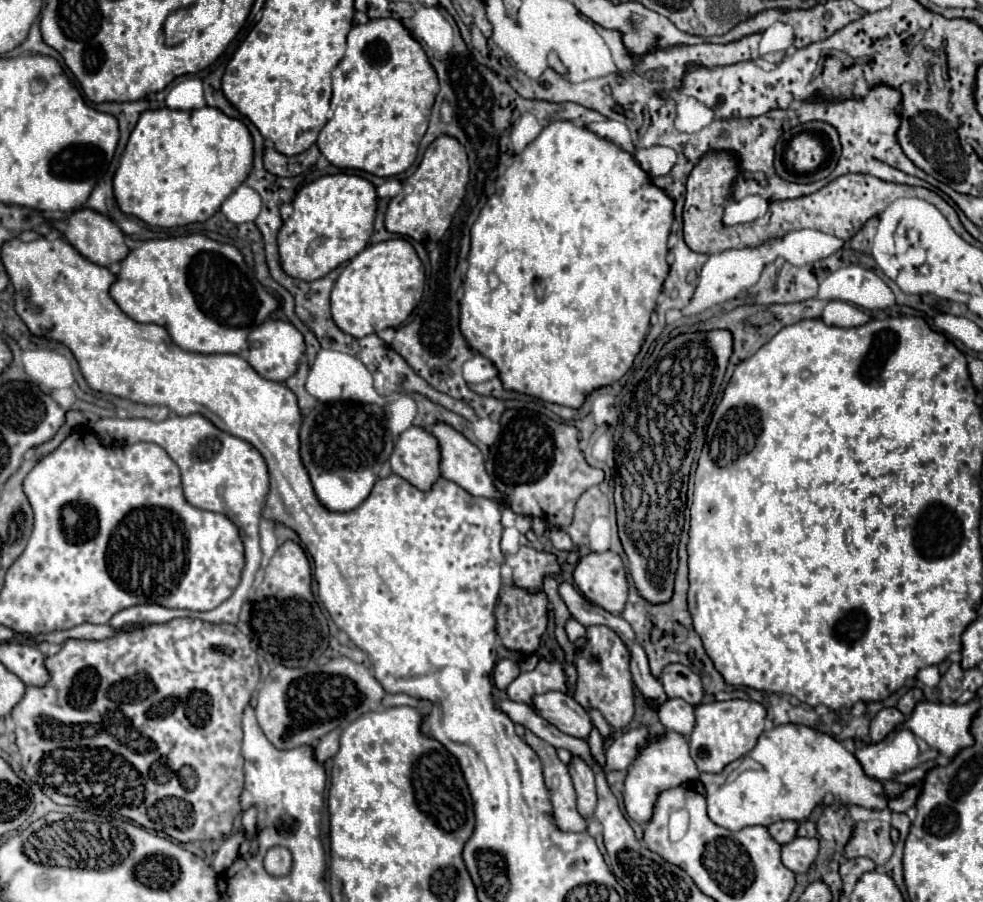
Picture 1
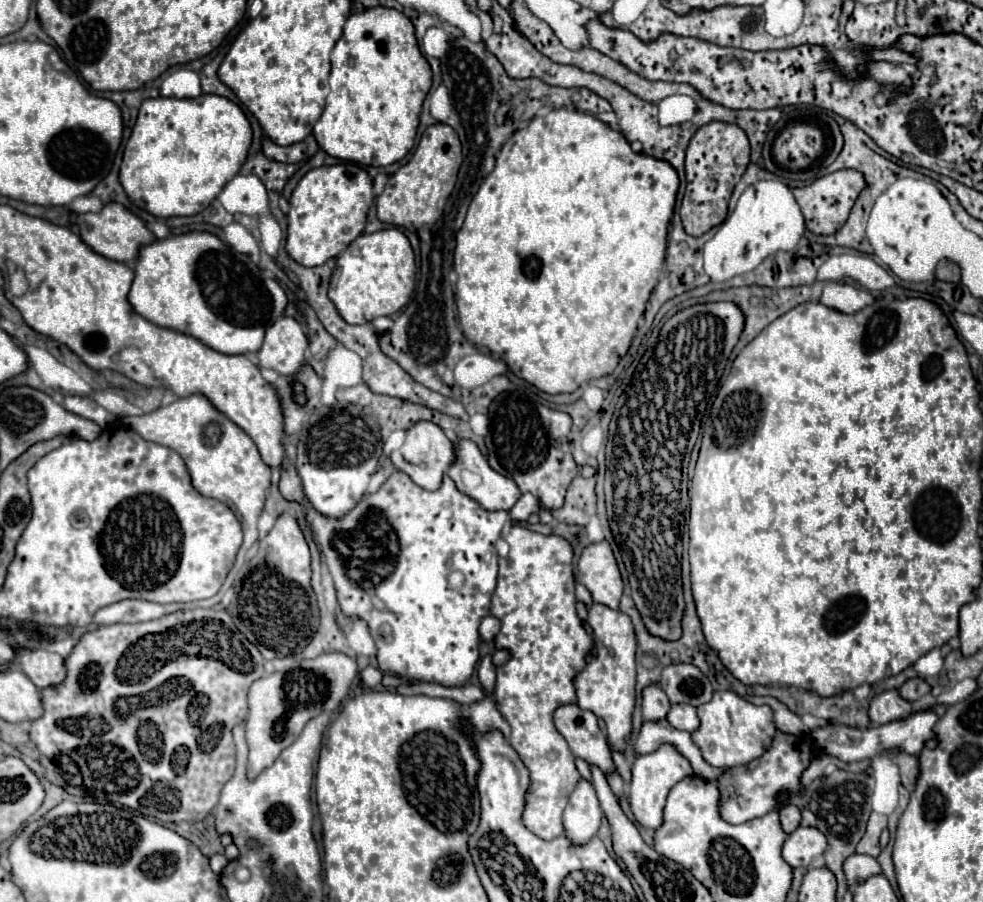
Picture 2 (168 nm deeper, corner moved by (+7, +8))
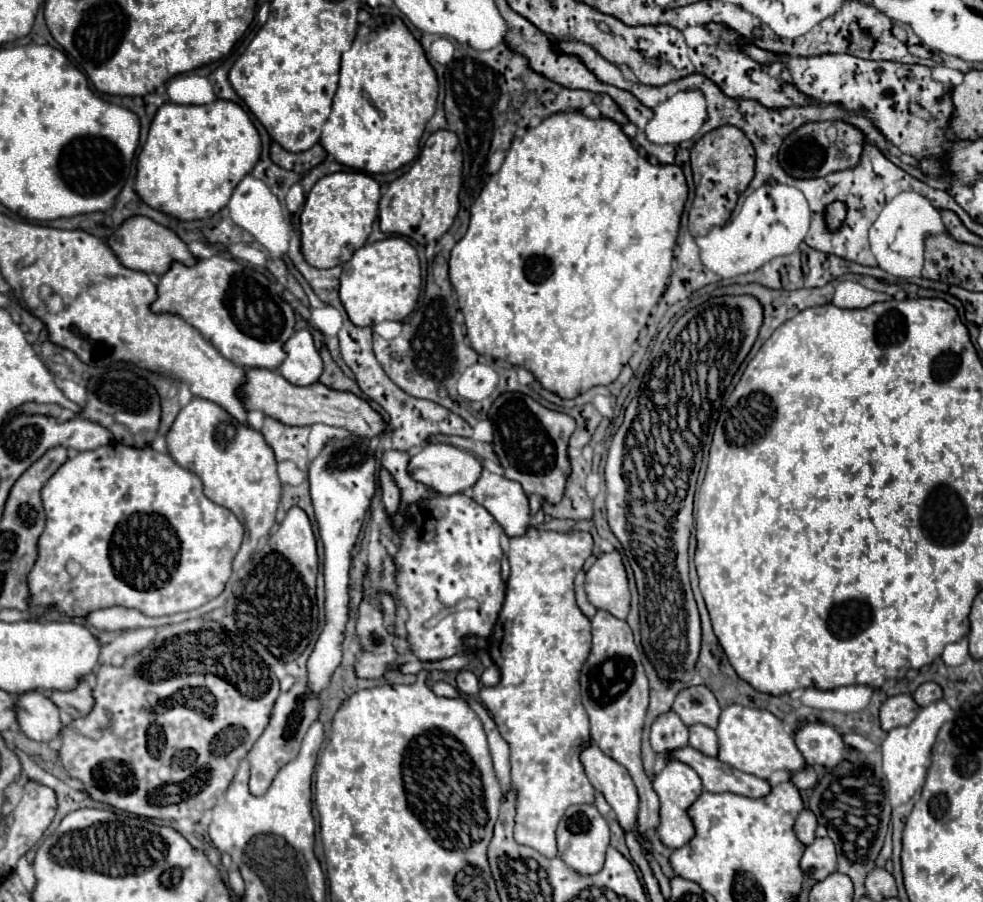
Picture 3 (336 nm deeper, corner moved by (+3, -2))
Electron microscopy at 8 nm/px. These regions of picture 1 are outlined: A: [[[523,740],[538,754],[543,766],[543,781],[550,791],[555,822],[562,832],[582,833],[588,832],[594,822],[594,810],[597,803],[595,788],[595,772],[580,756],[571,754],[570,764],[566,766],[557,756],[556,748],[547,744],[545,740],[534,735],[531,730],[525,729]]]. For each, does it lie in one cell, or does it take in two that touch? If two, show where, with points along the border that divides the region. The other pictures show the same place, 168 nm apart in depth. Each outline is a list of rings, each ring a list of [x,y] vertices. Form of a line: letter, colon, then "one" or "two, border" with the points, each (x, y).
A: two, border (567, 766), (576, 795), (577, 809), (591, 822)

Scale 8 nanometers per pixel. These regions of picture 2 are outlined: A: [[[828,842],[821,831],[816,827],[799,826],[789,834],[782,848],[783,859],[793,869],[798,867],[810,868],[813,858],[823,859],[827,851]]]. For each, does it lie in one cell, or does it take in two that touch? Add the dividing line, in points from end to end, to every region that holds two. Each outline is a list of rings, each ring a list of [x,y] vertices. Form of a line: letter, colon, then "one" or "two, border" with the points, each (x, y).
A: one

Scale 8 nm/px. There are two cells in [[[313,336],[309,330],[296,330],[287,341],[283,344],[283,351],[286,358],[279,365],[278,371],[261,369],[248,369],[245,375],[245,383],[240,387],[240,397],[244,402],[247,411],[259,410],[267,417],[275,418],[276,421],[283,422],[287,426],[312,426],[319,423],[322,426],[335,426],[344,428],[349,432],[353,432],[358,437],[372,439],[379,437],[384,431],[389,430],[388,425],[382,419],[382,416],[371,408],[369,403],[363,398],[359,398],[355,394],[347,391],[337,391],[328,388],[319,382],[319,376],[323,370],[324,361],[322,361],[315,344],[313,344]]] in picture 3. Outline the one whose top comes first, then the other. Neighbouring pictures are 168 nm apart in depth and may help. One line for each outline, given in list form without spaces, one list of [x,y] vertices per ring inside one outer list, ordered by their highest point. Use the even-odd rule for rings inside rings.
[[[296,330],[283,344],[286,358],[278,372],[295,386],[309,386],[319,381],[323,370],[322,361],[309,330]]]
[[[252,368],[246,371],[245,383],[240,387],[239,393],[247,411],[259,410],[287,426],[310,427],[319,423],[326,427],[344,428],[367,439],[379,437],[389,430],[382,416],[366,400],[351,392],[332,390],[319,381],[309,386],[295,386],[278,371]]]

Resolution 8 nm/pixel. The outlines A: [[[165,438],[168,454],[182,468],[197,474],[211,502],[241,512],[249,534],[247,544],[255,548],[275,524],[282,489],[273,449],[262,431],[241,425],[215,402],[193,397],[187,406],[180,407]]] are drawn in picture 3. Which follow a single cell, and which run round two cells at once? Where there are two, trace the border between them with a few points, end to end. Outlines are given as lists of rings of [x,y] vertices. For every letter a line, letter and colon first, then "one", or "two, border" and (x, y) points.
A: one

